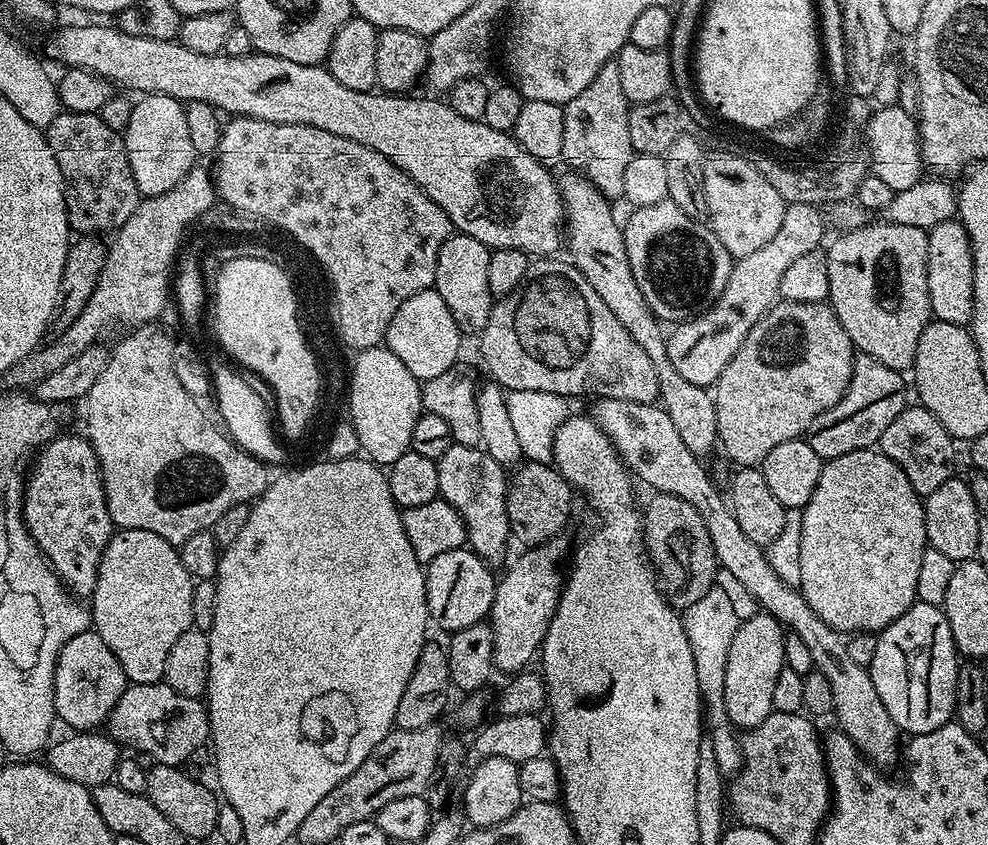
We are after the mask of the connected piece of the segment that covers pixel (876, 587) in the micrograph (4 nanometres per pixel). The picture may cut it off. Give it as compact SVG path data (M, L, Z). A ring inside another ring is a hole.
M863 448L854 450L850 454L842 454L838 458L827 461L821 467L818 486L810 498L810 502L802 510L802 578L799 591L806 598L810 610L822 618L832 628L841 634L855 634L866 632L879 634L883 632L894 618L902 618L909 606L917 603L916 587L918 586L918 570L922 567L922 554L928 547L926 538L926 522L924 521L924 500L910 486L906 474L898 470L898 466L890 458L886 458L883 452L876 448Z

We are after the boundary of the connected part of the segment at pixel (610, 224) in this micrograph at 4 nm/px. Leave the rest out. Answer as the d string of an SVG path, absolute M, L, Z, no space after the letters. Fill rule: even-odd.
M569 171L567 175L561 175L558 183L566 205L566 216L570 221L570 236L572 232L571 263L579 268L590 286L598 290L598 298L602 298L602 302L610 306L614 318L622 322L626 334L630 334L630 338L634 338L634 342L638 342L638 346L646 350L650 362L654 362L661 405L677 427L682 442L690 450L704 446L714 450L719 439L715 399L707 389L686 382L686 378L682 378L678 370L674 370L668 357L665 325L650 310L646 298L642 298L642 290L638 290L638 282L634 282L634 274L630 270L626 254L622 224L619 219L616 221L616 216L612 213L613 205L579 172Z

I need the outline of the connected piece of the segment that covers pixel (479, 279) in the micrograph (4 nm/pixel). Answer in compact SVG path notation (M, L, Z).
M453 234L442 250L438 250L434 290L442 302L446 302L450 314L454 314L454 322L461 333L479 334L484 331L486 322L490 322L494 298L490 294L489 267L490 249L478 242L478 238Z

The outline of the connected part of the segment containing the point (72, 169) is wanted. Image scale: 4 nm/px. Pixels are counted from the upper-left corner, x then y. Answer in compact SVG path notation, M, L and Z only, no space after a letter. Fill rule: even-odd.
M61 111L44 130L47 144L58 162L64 182L64 202L69 227L81 235L116 231L134 214L141 202L140 191L130 170L129 156L121 133L110 129L97 113Z

